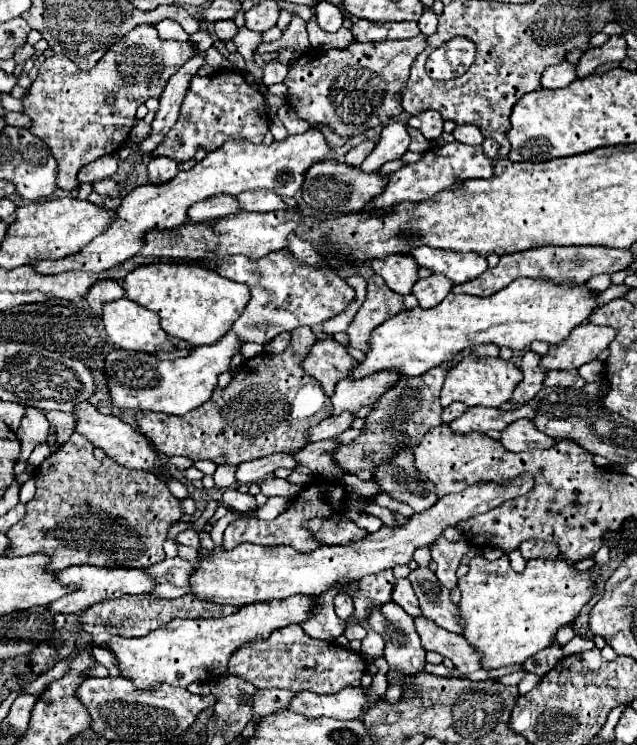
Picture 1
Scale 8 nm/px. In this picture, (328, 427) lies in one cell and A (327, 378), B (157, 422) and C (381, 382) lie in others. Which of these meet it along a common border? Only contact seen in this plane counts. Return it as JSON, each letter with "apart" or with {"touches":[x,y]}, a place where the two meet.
{"A":"apart","B":{"touches":[314,425]},"C":{"touches":[343,412]}}

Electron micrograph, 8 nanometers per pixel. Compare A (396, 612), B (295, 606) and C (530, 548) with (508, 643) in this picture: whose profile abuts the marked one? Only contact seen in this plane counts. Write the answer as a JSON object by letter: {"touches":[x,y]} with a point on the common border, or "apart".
{"A":"apart","B":"apart","C":{"touches":[543,558]}}

